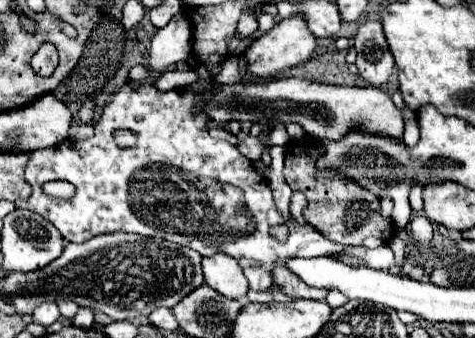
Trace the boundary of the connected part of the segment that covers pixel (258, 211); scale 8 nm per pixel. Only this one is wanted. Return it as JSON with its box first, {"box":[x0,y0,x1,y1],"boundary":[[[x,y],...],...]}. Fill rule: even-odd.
{"box":[17,84,397,272],"boundary":[[[127,84],[121,86],[113,100],[103,108],[101,120],[95,124],[95,136],[85,142],[65,140],[57,146],[49,146],[43,150],[33,150],[29,164],[25,168],[25,178],[33,188],[29,200],[17,200],[17,208],[27,208],[41,214],[49,220],[65,240],[69,242],[87,242],[97,234],[107,232],[135,232],[149,238],[161,238],[175,242],[179,246],[187,246],[201,256],[213,256],[217,252],[229,254],[235,260],[251,258],[261,264],[275,264],[287,258],[315,258],[315,256],[339,256],[353,254],[365,260],[371,268],[393,272],[397,270],[393,252],[387,246],[379,246],[375,250],[367,250],[363,246],[343,246],[327,240],[317,232],[311,224],[297,224],[295,220],[289,226],[289,240],[285,244],[277,242],[269,236],[271,224],[287,224],[283,214],[277,210],[267,180],[259,176],[253,164],[239,154],[239,150],[225,142],[209,136],[209,120],[197,112],[193,104],[193,92],[187,90],[169,90],[159,92],[151,84],[141,86],[139,90],[131,90]],[[115,128],[129,128],[137,134],[137,142],[133,148],[119,148],[113,140]],[[51,180],[67,180],[75,186],[75,196],[69,200],[51,198],[43,192],[43,184]]]}

